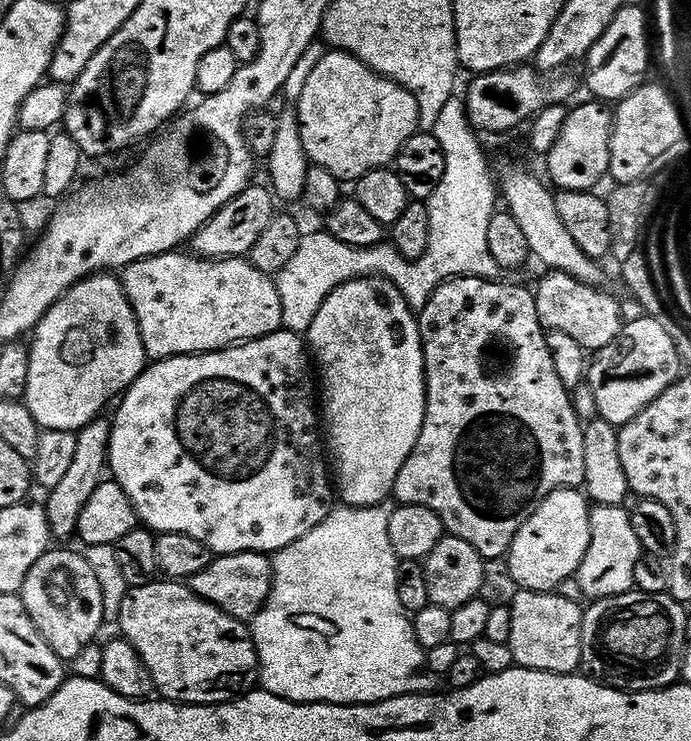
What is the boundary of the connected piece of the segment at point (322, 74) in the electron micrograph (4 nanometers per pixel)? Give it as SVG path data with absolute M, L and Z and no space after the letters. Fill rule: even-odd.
M332 50L324 54L310 74L298 103L298 133L303 140L307 159L315 167L326 169L341 182L355 182L370 170L389 167L404 143L416 135L421 127L420 104L415 95L403 83L400 85L392 80L383 80L378 73L371 72L358 57L352 55L356 54L348 50Z

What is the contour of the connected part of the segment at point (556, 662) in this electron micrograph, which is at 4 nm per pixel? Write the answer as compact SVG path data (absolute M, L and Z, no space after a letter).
M517 591L514 602L510 605L512 621L508 639L515 667L553 672L559 676L571 676L581 671L584 658L582 630L585 609L579 608L570 597L560 595L551 592Z

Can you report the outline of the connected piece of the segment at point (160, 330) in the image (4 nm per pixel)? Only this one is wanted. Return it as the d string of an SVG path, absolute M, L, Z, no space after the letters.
M173 250L162 256L137 260L127 267L122 275L124 292L132 304L149 357L167 358L219 352L281 331L284 311L277 281L271 276L263 276L247 259L205 260L184 250Z

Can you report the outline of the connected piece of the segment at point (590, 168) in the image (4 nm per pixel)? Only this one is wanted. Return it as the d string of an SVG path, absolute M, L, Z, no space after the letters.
M591 103L584 104L573 112L571 109L565 115L560 136L552 149L546 153L549 176L547 179L560 192L587 192L595 189L595 184L609 175L613 125L610 123L609 113L604 113L599 108L601 107L599 103Z

